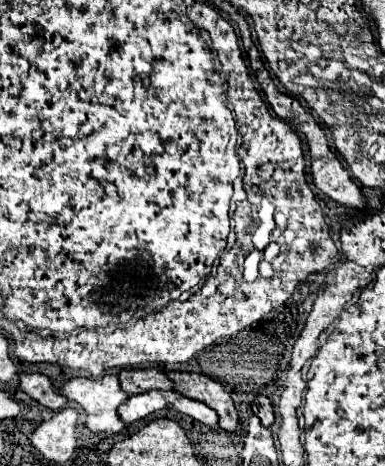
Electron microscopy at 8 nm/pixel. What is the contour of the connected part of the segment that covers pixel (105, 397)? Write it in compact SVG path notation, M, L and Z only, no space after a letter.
M107 373L99 379L69 379L63 385L61 395L85 409L85 427L93 433L119 433L127 427L123 419L119 419L117 409L129 399L129 395L119 387L119 377L115 373Z

